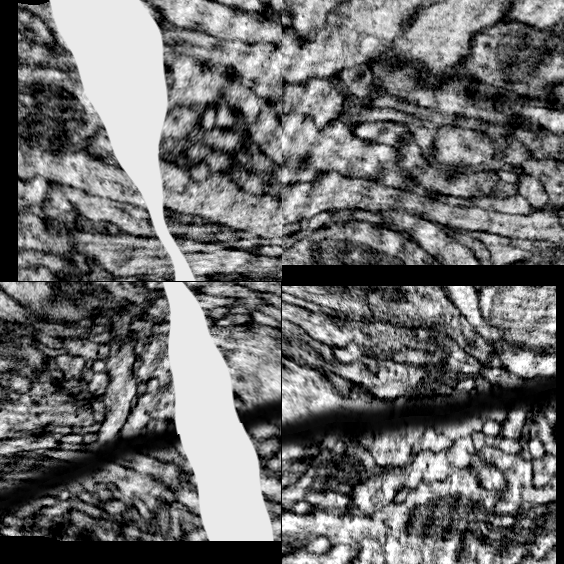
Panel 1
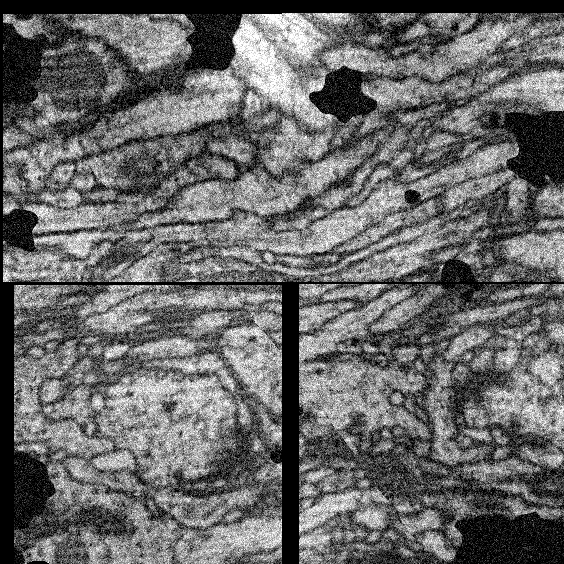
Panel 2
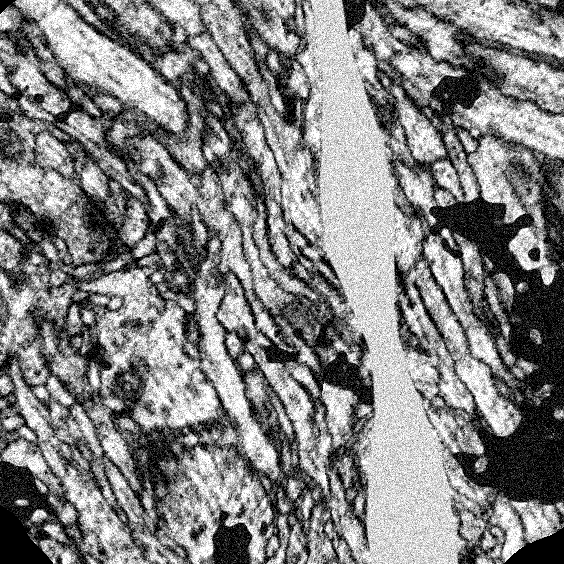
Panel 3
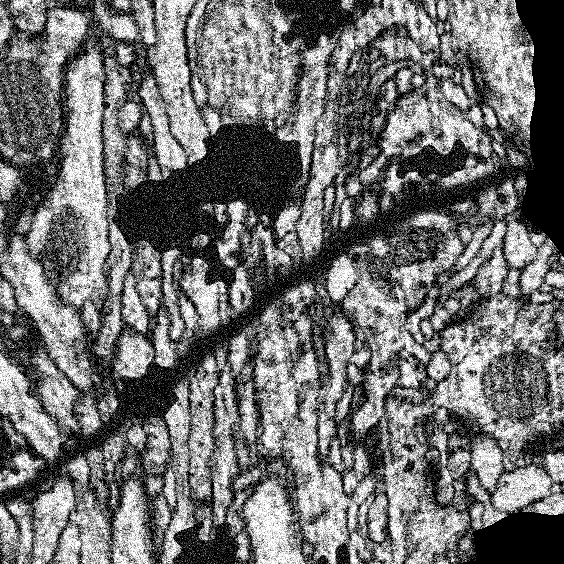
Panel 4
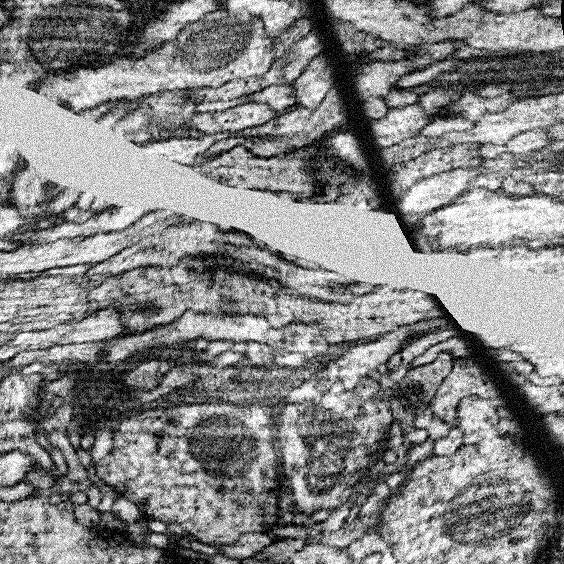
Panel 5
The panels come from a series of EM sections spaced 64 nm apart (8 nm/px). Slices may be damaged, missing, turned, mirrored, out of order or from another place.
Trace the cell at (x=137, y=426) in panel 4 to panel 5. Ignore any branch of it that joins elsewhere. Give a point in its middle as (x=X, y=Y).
(x=373, y=110)

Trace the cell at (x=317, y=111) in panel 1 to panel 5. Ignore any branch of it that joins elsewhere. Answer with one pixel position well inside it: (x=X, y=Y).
(x=314, y=81)

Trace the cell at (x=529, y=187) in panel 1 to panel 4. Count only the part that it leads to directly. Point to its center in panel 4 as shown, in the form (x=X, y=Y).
(x=132, y=113)

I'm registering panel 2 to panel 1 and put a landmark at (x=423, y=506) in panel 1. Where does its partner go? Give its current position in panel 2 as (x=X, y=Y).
(x=126, y=516)

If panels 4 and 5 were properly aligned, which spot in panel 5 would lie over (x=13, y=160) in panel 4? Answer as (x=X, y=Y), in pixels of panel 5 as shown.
(x=133, y=8)

